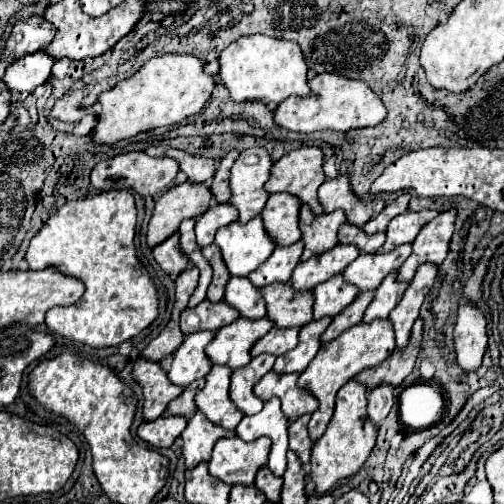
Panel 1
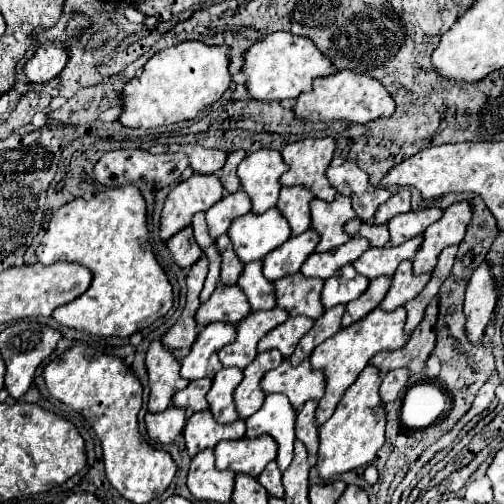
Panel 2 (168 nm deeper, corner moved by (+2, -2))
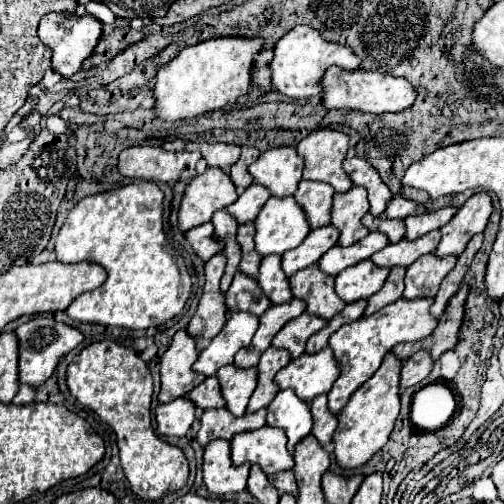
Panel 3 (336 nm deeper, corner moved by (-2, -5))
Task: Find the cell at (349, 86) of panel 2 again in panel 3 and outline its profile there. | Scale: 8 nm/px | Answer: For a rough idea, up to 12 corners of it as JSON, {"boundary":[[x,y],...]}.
{"boundary":[[368,70],[324,72],[326,110],[400,112],[408,80]]}

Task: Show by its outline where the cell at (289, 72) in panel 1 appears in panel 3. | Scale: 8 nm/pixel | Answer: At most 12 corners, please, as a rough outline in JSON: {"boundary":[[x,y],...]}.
{"boundary":[[296,26],[274,46],[272,86],[292,100],[320,94],[326,68],[360,58]]}

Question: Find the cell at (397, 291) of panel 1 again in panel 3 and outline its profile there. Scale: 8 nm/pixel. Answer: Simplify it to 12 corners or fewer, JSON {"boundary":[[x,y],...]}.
{"boundary":[[426,254],[406,268],[402,298],[434,298],[456,256]]}

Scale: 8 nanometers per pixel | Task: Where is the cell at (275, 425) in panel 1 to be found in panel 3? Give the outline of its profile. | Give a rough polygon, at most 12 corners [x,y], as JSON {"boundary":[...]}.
{"boundary":[[292,390],[268,406],[268,426],[286,432],[288,450],[312,430],[310,408]]}

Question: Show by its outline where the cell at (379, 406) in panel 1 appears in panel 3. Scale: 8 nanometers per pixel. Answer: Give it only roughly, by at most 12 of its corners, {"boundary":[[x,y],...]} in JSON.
{"boundary":[[428,352],[410,356],[400,372],[400,388],[420,384],[434,362]]}

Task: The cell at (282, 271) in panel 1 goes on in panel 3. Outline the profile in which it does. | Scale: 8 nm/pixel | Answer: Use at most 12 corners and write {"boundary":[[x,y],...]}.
{"boundary":[[334,226],[312,230],[300,246],[284,252],[282,270],[296,274],[320,260],[338,240]]}

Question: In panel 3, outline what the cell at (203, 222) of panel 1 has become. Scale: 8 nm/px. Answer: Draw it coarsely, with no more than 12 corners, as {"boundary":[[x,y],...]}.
{"boundary":[[252,184],[226,212],[238,224],[252,222],[270,198]]}

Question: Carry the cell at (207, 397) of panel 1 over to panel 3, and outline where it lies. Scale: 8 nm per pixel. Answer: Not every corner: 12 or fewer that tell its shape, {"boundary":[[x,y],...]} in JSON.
{"boundary":[[222,366],[220,380],[226,408],[244,416],[256,388],[256,368]]}

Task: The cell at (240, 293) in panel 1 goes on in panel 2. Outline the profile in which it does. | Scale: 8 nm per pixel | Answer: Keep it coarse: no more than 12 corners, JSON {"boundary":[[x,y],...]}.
{"boundary":[[262,261],[244,267],[238,285],[254,311],[276,307]]}

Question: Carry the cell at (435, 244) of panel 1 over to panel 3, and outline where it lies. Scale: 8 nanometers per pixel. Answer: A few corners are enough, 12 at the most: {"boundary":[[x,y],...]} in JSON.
{"boundary":[[486,192],[470,196],[440,228],[434,256],[458,256],[484,232],[492,212]]}

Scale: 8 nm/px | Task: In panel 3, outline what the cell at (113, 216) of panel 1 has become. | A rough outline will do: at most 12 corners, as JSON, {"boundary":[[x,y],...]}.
{"boundary":[[134,182],[82,198],[56,260],[108,278],[80,322],[146,330],[192,282],[162,232],[162,190]]}

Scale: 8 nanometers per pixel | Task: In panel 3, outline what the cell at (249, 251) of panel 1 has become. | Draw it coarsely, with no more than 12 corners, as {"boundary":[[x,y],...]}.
{"boundary":[[294,196],[270,198],[254,220],[260,256],[284,254],[310,232]]}

